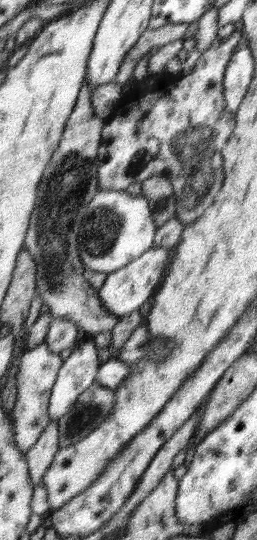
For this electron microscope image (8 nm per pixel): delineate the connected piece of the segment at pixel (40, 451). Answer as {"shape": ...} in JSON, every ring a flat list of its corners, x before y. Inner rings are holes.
{"shape":[[49,422,45,426,44,433,40,435,40,439,27,453,27,462,33,483,41,484,43,477,48,471,48,467,52,465,53,458,59,450,59,423]]}

